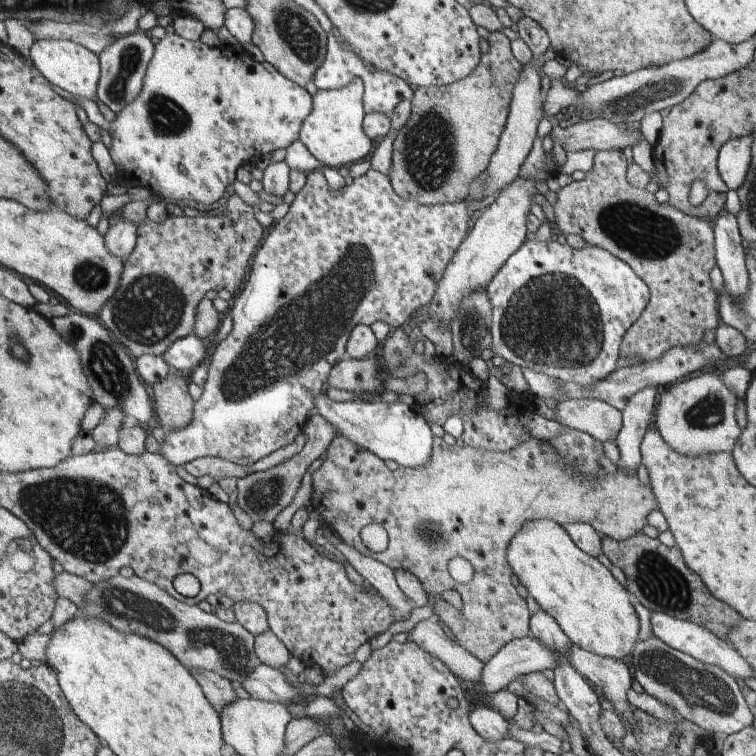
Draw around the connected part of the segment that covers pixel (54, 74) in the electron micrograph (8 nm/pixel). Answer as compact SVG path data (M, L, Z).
M36 39L29 58L35 60L35 66L39 68L48 82L54 83L62 90L73 96L87 99L97 96L101 80L101 60L98 55L79 43L61 39Z

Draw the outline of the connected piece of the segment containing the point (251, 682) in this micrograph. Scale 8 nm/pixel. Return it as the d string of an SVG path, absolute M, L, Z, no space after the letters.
M263 663L256 666L251 673L241 678L241 684L251 698L282 704L290 704L304 697L302 690L288 684L279 669L268 667Z

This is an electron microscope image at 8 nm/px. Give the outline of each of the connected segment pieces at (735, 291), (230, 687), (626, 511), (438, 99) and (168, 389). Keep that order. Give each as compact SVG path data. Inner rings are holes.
M720 214L712 225L715 265L724 276L723 288L732 297L743 296L750 288L749 273L745 264L747 245L739 232L737 217Z
M188 669L202 688L206 699L214 706L214 709L221 715L221 711L228 704L235 702L238 697L234 693L236 685L227 677L214 674L203 669Z
M338 435L334 438L334 440L332 440L332 442L330 442L330 446L328 446L323 458L324 463L313 474L314 492L310 502L308 503L320 512L323 519L322 524L330 528L330 530L335 531L343 542L350 544L361 554L374 558L380 563L386 564L386 566L390 569L396 570L402 568L409 570L414 576L416 576L416 578L418 578L429 598L431 594L436 592L436 594L438 594L438 600L436 600L435 605L431 605L434 610L434 618L444 622L444 624L446 624L446 626L448 626L448 628L450 628L450 630L454 633L454 636L457 638L456 642L462 647L465 647L466 650L470 651L473 656L479 658L484 665L486 665L506 644L508 644L508 642L511 642L513 639L528 637L531 631L529 626L531 613L529 612L527 600L518 594L516 586L512 584L511 578L513 571L507 560L509 545L512 540L520 534L523 527L527 523L541 519L556 522L562 527L569 523L585 523L592 526L592 528L594 528L602 537L611 537L613 540L622 541L640 533L645 525L647 525L648 515L653 510L657 510L659 508L658 502L651 490L651 486L640 482L640 478L637 476L637 470L627 471L626 469L622 469L617 466L615 474L608 474L606 472L603 477L596 477L595 479L591 479L590 477L575 477L571 473L571 470L567 469L567 464L563 463L563 456L560 455L548 441L536 440L532 437L526 440L526 442L522 445L519 445L516 449L510 451L490 451L478 449L467 446L465 443L460 441L456 443L455 446L448 446L446 442L444 442L443 438L435 437L433 454L429 464L425 464L425 466L416 469L399 467L397 470L392 472L392 470L389 470L386 467L383 459L380 459L368 450L361 448L358 444L348 440L348 438ZM366 520L368 520L368 522L380 524L380 526L386 528L387 534L389 535L389 546L388 550L384 550L382 554L376 554L376 552L366 550L366 546L362 544L362 540L360 540L360 536L358 536L358 534L360 534L360 530L368 524ZM402 546L406 548L406 554L402 556L402 562L400 562L400 548L402 548ZM456 556L466 558L474 568L474 578L472 578L472 581L467 584L455 582L452 578L450 578L450 574L448 574L448 562L450 561L450 558L455 558ZM447 590L448 592L450 592L450 590L458 592L460 597L462 597L462 608L454 608L452 604L449 604L446 600L440 597L439 594L442 594L442 592L446 592Z
M492 31L490 37L488 38L488 43L490 44L490 50L488 50L487 54L483 55L483 62L480 62L480 65L474 71L474 74L470 74L467 78L464 78L459 82L452 83L451 85L414 88L415 95L411 99L412 112L410 112L408 122L406 122L404 127L399 130L400 132L398 132L397 139L394 142L392 168L390 168L390 174L388 175L394 192L396 192L396 194L398 194L402 200L412 200L413 202L418 202L422 205L455 204L464 201L469 196L469 192L472 190L472 184L476 182L476 178L480 178L480 176L487 171L491 158L498 149L498 138L500 138L500 134L502 134L504 126L507 126L506 116L509 114L512 90L515 83L518 81L518 76L522 71L520 62L518 62L518 60L512 56L512 50L510 50L510 40L508 40L508 36L506 36L506 34L503 34L501 31Z
M172 372L149 388L162 428L180 429L192 421L192 398L186 382L180 376Z

